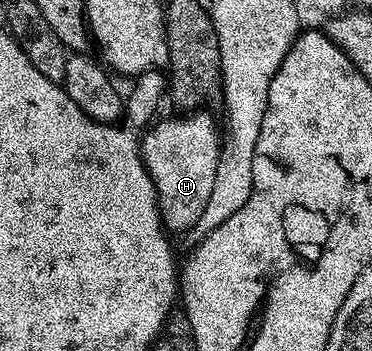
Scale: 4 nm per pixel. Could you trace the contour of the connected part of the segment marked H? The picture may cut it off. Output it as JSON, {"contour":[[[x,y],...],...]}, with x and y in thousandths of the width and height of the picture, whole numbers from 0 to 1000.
{"contour":[[[505,316],[484,330],[495,333],[422,342],[406,359],[411,368],[376,393],[376,447],[409,504],[430,570],[430,615],[441,621],[441,650],[452,658],[513,655],[532,635],[543,601],[554,601],[597,410],[597,379],[583,348],[578,356],[548,316]]]}

